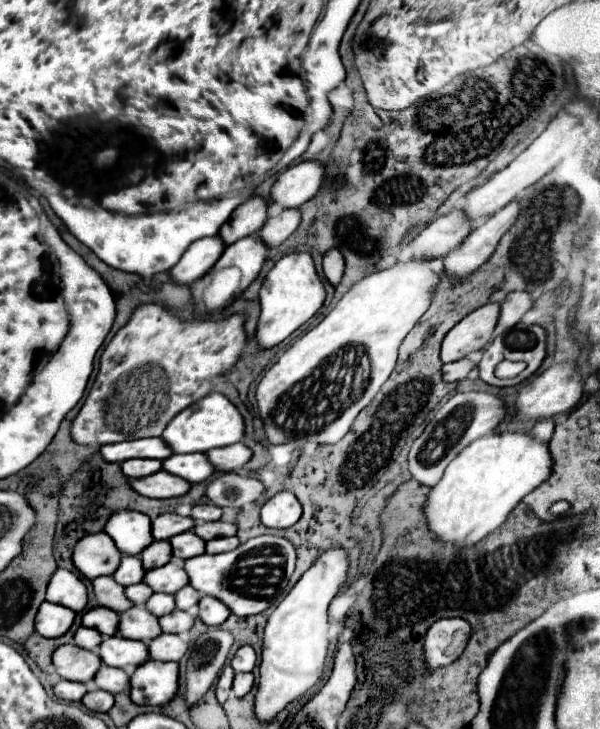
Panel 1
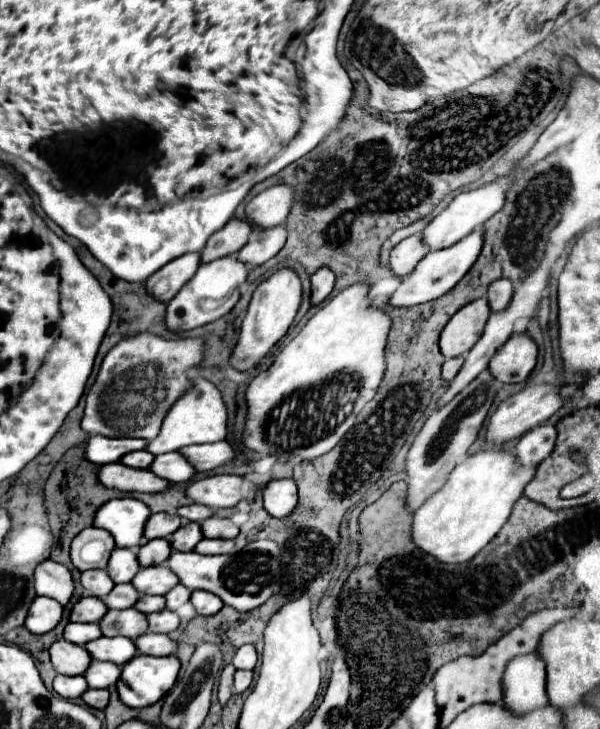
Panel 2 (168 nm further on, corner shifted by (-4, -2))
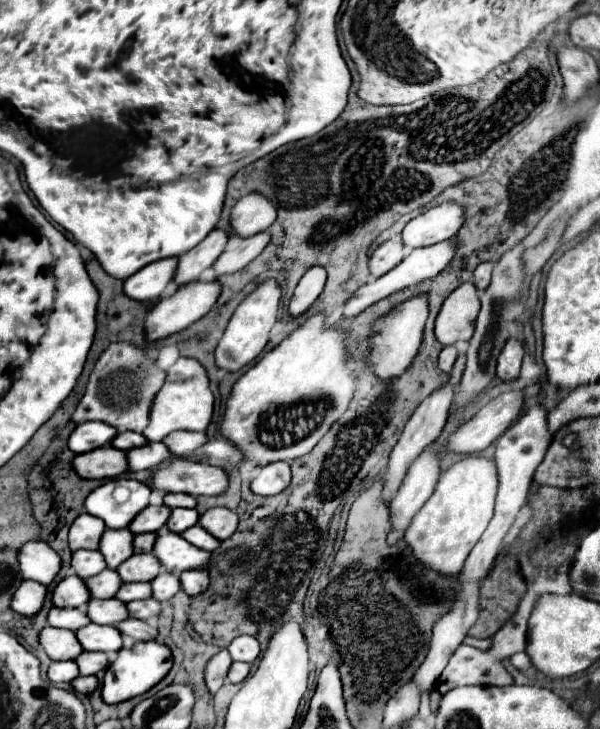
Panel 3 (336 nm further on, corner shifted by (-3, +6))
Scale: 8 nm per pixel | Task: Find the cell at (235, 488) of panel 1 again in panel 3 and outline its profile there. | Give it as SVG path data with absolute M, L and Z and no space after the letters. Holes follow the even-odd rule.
M173 456L171 462L163 462L163 466L157 466L157 470L153 474L153 484L155 484L155 488L165 490L165 492L185 492L191 496L219 496L229 488L229 476L219 466L189 462L185 458Z

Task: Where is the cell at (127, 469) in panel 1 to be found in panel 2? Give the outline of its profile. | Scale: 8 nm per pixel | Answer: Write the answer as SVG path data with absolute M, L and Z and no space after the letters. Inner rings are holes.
M138 450L134 454L124 454L124 458L120 458L120 462L130 468L148 468L152 464L152 460L154 460L154 456L148 454L146 450Z

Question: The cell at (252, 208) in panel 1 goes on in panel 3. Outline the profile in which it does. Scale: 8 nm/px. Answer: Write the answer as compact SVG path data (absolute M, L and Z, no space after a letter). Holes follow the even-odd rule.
M215 228L211 234L207 234L207 238L203 242L199 242L199 246L195 246L195 250L189 250L187 254L183 254L179 258L175 284L183 286L187 282L197 280L199 274L205 268L213 266L215 260L221 256L221 252L227 246L227 240L229 240L229 234L225 230Z

